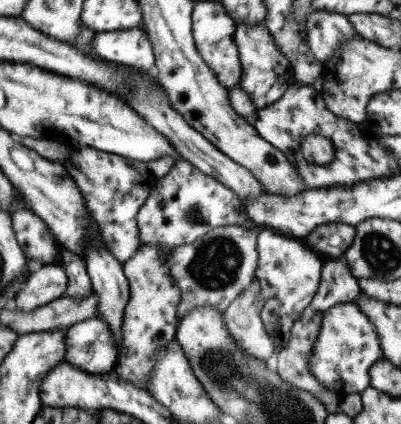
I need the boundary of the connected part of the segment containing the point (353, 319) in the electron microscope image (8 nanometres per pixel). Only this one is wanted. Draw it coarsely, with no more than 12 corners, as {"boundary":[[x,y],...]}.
{"boundary":[[356,302],[324,313],[307,366],[346,396],[383,353]]}

